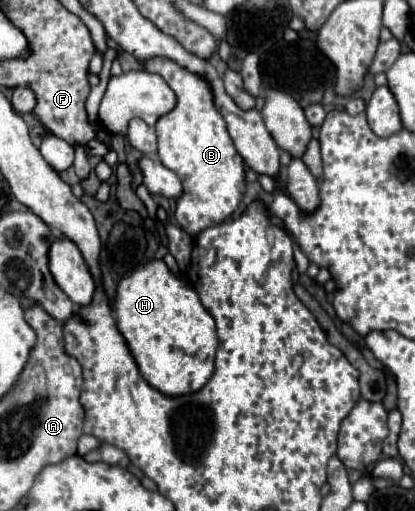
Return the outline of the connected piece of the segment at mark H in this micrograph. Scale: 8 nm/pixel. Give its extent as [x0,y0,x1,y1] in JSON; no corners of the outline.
[113,260,218,396]

